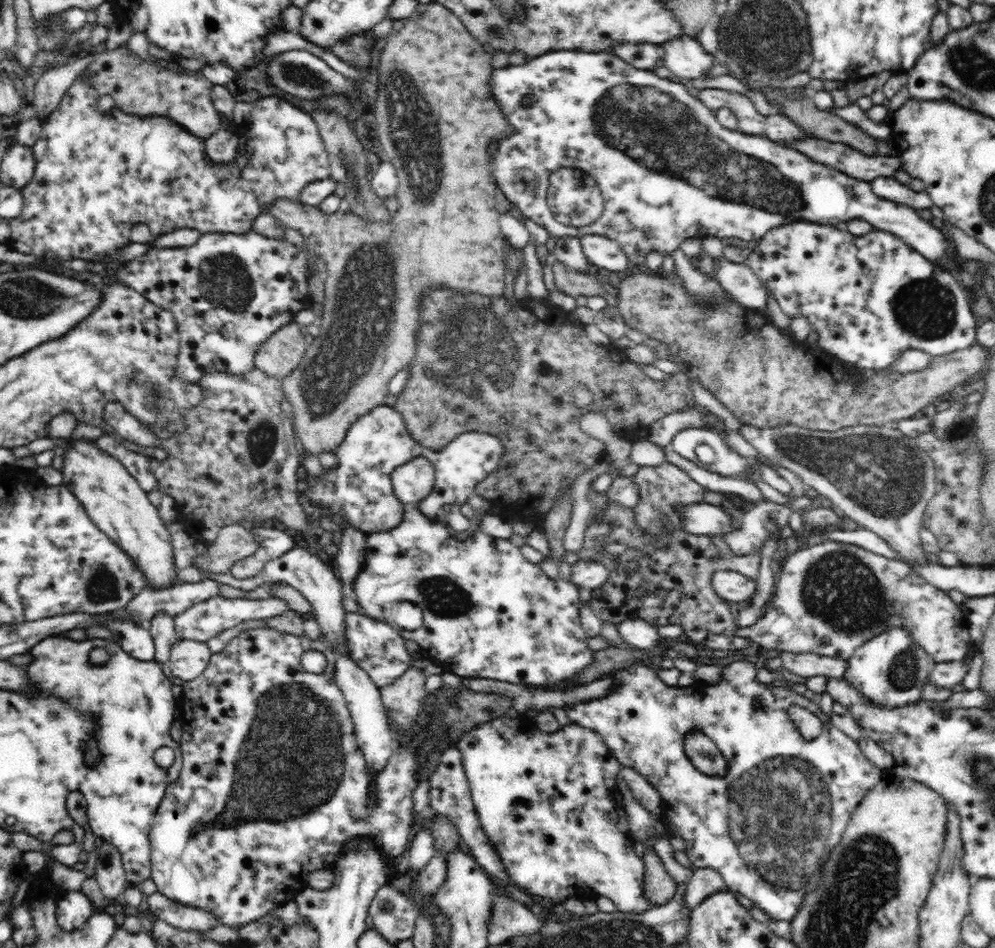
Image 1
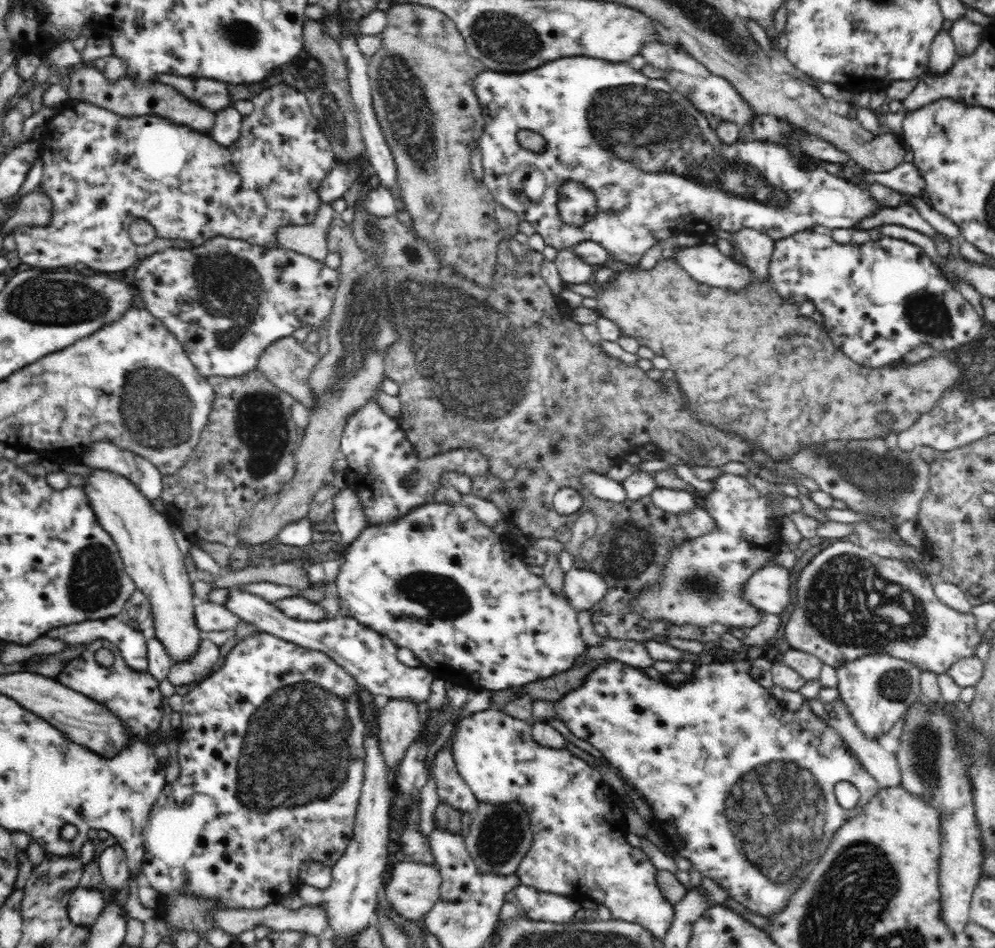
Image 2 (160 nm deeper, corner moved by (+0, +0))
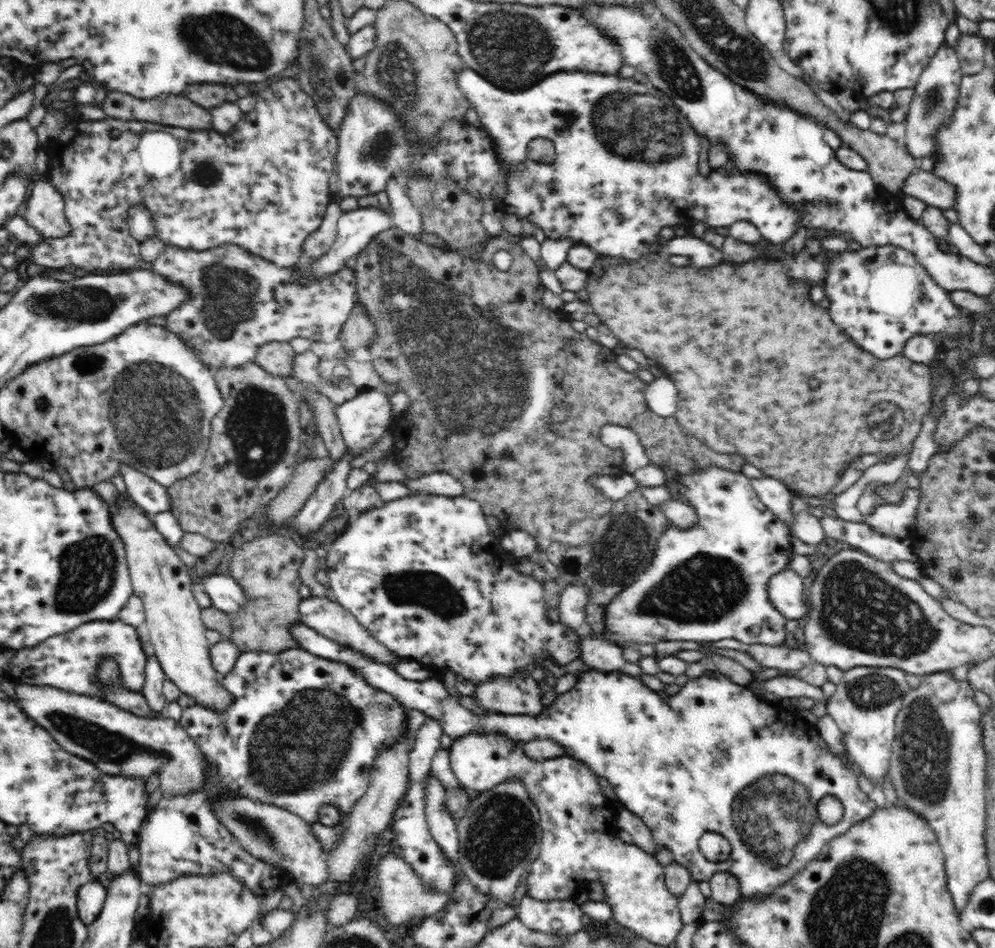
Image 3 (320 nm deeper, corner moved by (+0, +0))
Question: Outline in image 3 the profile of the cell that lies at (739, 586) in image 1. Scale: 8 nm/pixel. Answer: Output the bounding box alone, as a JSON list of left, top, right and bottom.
[767,568,810,620]

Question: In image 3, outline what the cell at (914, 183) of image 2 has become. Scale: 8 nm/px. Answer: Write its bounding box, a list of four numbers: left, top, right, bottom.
[903,169,958,210]

